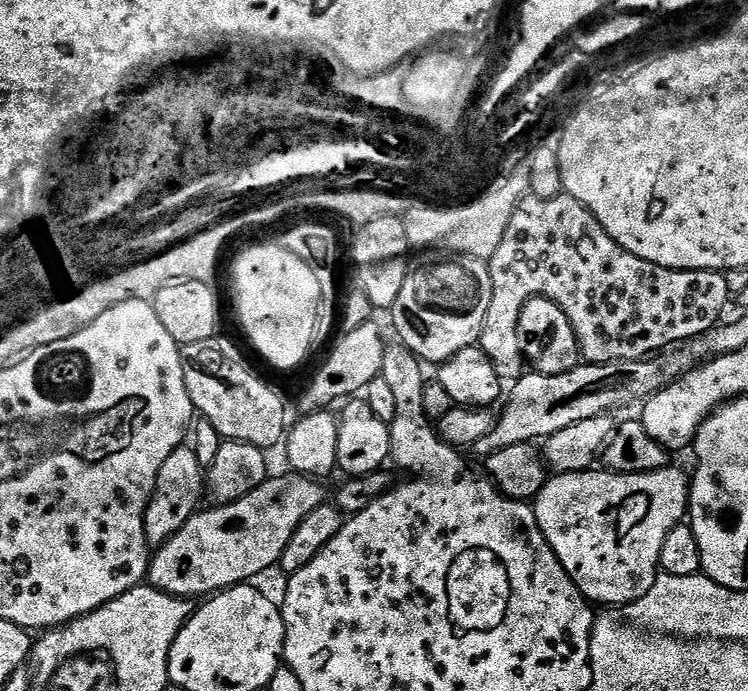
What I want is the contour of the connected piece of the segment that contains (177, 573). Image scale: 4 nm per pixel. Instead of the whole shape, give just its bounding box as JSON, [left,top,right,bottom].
[147,475,326,598]

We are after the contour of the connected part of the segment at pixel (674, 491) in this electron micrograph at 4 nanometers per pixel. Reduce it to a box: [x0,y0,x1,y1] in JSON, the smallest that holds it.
[534,466,690,605]

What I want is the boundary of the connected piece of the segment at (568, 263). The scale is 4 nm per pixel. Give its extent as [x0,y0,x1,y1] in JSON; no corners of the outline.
[478,194,730,382]

